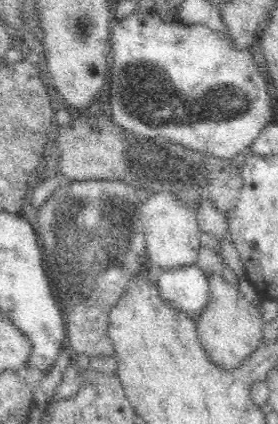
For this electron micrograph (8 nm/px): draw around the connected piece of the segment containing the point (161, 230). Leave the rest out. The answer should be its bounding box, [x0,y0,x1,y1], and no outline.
[140,193,201,274]

